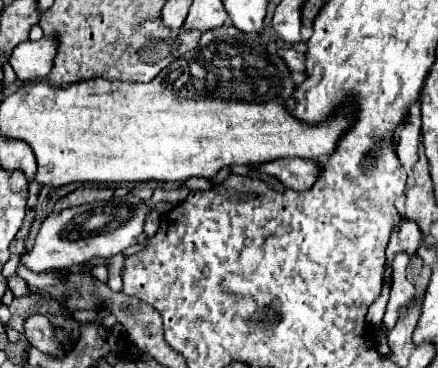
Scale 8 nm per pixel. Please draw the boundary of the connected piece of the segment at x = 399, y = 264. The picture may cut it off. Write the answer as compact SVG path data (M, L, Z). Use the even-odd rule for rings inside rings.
M398 253L393 260L393 281L391 297L387 303L387 311L383 317L385 335L391 333L391 329L397 325L401 309L407 309L415 299L415 287L406 278L406 267L409 262L406 253Z

